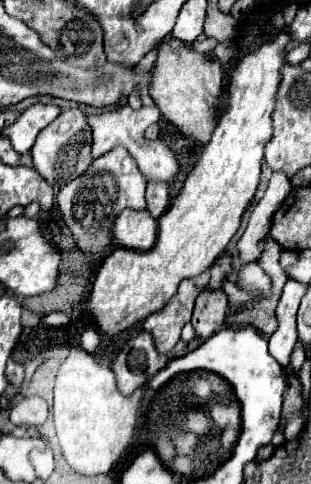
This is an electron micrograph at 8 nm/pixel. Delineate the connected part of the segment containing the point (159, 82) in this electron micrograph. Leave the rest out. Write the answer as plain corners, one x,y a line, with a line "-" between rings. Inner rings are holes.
165,37
165,41
157,45
157,61
153,65
149,95
167,121
171,121
183,135
195,137
201,145
209,141
215,129
215,107
223,85
225,71
211,51
199,53
193,49
193,45
177,41
175,37

